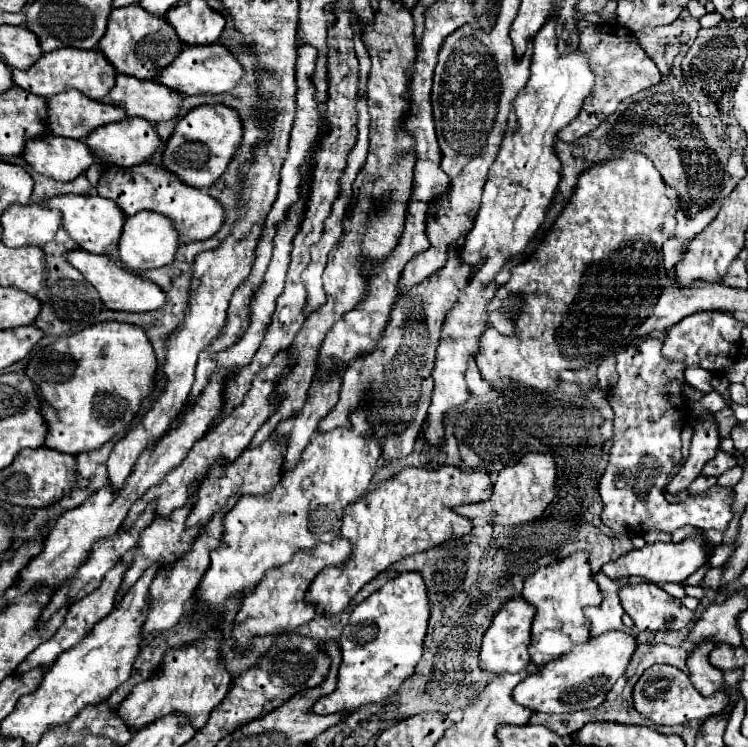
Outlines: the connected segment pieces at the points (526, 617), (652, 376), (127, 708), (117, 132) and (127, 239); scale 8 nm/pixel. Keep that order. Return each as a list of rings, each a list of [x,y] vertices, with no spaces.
[[[510,599],[502,605],[502,609],[494,615],[488,631],[484,633],[480,645],[480,665],[486,667],[494,675],[502,673],[518,673],[530,665],[528,645],[530,645],[530,625],[534,619],[534,607],[524,599]]]
[[[642,339],[616,355],[620,379],[608,393],[614,409],[614,445],[598,485],[604,503],[602,523],[622,533],[672,533],[684,525],[724,531],[732,519],[732,489],[716,485],[699,495],[689,495],[680,503],[670,503],[664,497],[664,485],[680,463],[682,453],[680,435],[686,421],[686,399],[682,393],[686,381],[682,363],[666,363],[660,349],[660,339]]]
[[[210,633],[206,641],[196,641],[184,649],[174,649],[174,651],[168,651],[166,657],[164,657],[164,665],[162,669],[148,681],[144,683],[138,683],[130,695],[116,707],[116,715],[126,723],[128,729],[144,729],[148,727],[150,723],[166,717],[166,715],[174,715],[174,713],[182,713],[190,719],[190,725],[200,731],[206,723],[208,723],[208,715],[210,711],[224,699],[224,695],[228,693],[230,689],[230,675],[228,671],[224,669],[220,657],[218,657],[218,645],[220,645],[220,633]]]
[[[126,117],[118,123],[98,127],[98,131],[94,131],[94,135],[86,137],[86,143],[102,163],[118,165],[118,167],[134,167],[134,165],[146,163],[160,149],[160,137],[158,137],[156,127],[142,117]]]
[[[140,211],[140,213],[126,219],[124,233],[122,233],[122,239],[120,239],[120,245],[118,245],[118,253],[120,253],[120,261],[128,269],[146,271],[146,269],[170,265],[174,261],[178,245],[180,245],[178,231],[166,215],[160,215],[160,213],[154,213],[154,211]]]

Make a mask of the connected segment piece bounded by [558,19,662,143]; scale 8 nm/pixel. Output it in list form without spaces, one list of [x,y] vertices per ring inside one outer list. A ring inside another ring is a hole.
[[[586,19],[578,21],[578,31],[580,31],[580,51],[586,51],[590,59],[594,59],[594,71],[596,71],[596,87],[586,97],[586,103],[582,105],[582,111],[566,131],[560,131],[558,137],[566,143],[576,143],[584,135],[588,135],[592,129],[596,129],[608,115],[612,115],[618,107],[620,101],[624,101],[630,95],[636,95],[644,89],[650,89],[660,83],[662,75],[656,67],[656,63],[646,55],[646,51],[638,45],[638,41],[630,35],[626,37],[624,31],[612,31],[610,23],[594,25],[588,23]]]

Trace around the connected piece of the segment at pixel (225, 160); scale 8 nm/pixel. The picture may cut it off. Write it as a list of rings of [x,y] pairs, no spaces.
[[[200,105],[178,121],[166,149],[164,167],[192,187],[210,187],[228,167],[242,141],[240,113],[228,105]]]

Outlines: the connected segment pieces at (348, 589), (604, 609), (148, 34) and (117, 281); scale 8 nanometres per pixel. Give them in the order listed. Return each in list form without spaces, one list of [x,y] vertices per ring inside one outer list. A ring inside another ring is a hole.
[[[410,467],[390,481],[384,481],[368,495],[358,499],[358,503],[346,507],[340,535],[352,543],[352,553],[346,563],[342,563],[342,567],[326,567],[322,573],[318,573],[306,591],[306,603],[320,607],[322,615],[326,617],[342,613],[368,581],[372,581],[396,561],[440,547],[446,541],[460,539],[470,533],[472,523],[456,515],[452,509],[456,505],[486,501],[490,491],[492,481],[484,469],[466,473],[458,467],[442,467],[438,471]]]
[[[596,573],[594,581],[598,583],[598,587],[604,595],[604,601],[598,607],[586,607],[586,611],[584,611],[584,615],[592,623],[592,637],[598,637],[598,635],[612,631],[612,629],[622,629],[632,635],[632,631],[622,625],[624,609],[620,605],[620,597],[618,597],[618,591],[624,585],[628,585],[628,579],[614,581],[614,579],[606,579],[606,575],[602,577],[602,573]]]
[[[140,5],[118,7],[110,13],[110,23],[106,35],[100,39],[98,49],[114,63],[116,71],[132,75],[136,79],[154,79],[158,71],[168,67],[184,49],[182,39],[178,39],[174,27],[166,17],[156,17]]]
[[[74,249],[74,251],[66,253],[66,259],[70,261],[72,267],[76,267],[98,289],[100,299],[104,301],[104,305],[108,309],[144,313],[144,311],[156,311],[158,307],[162,307],[166,303],[166,293],[154,281],[124,269],[108,255],[96,255],[96,253],[88,253],[84,249]]]

